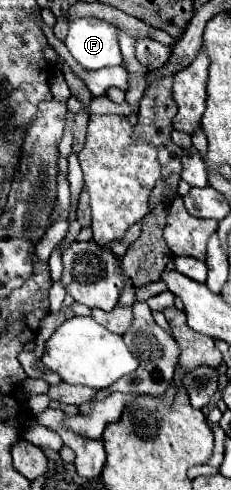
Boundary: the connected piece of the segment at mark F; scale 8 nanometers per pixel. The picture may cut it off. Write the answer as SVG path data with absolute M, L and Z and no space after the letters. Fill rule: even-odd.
M83 17L69 23L65 47L83 69L101 69L121 65L117 27L95 17Z

